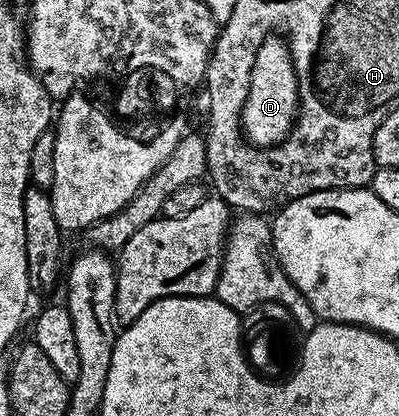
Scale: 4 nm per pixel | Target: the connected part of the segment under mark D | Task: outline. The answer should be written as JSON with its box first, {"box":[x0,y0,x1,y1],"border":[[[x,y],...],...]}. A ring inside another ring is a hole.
{"box":[241,37,297,147],"border":[[[281,37],[264,39],[257,50],[255,65],[251,69],[251,85],[247,93],[247,101],[241,110],[241,129],[254,147],[275,147],[289,136],[289,130],[297,119],[297,74],[293,68],[293,58],[289,52],[288,42]]]}

